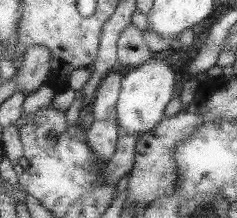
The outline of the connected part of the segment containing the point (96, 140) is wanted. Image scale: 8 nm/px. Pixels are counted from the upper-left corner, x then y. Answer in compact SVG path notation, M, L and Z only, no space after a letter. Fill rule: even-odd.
M110 116L108 120L94 121L90 129L86 129L88 146L98 156L98 160L106 163L111 160L122 132L126 130L118 124L116 116Z

